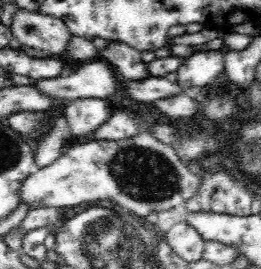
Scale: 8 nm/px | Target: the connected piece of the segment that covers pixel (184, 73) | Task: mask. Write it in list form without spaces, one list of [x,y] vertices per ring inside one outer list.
[[[217,50],[196,52],[185,58],[177,71],[178,83],[185,88],[215,84],[225,74],[224,56]]]

